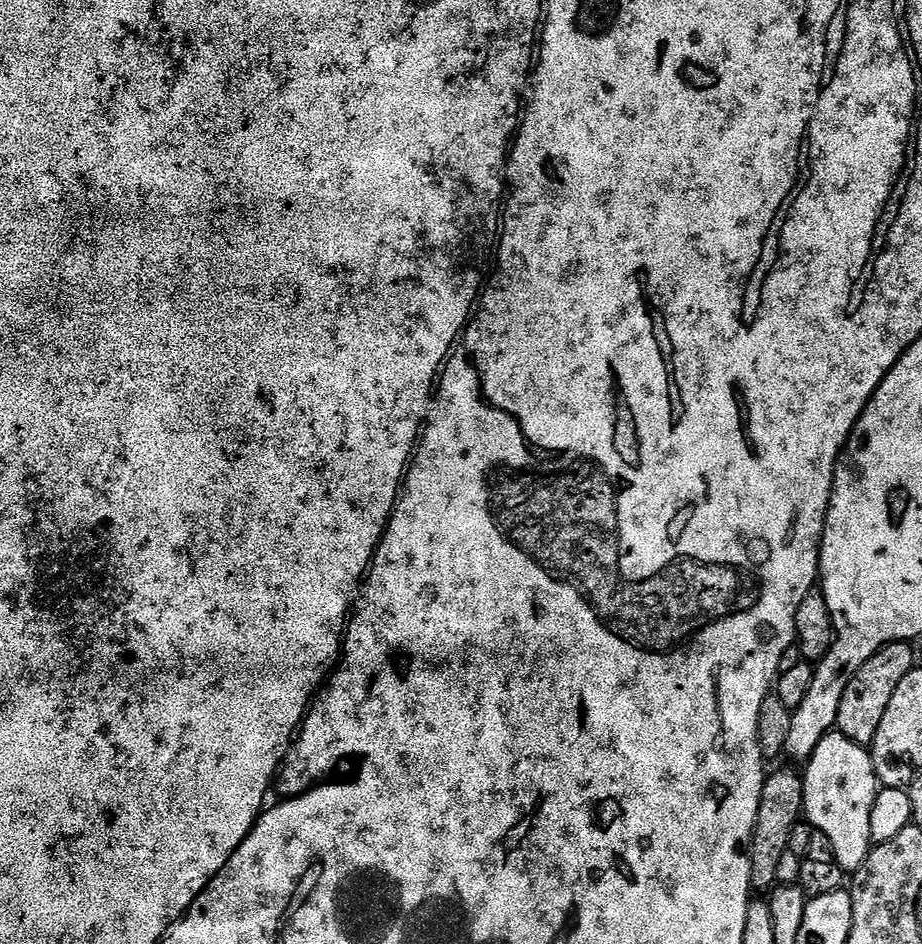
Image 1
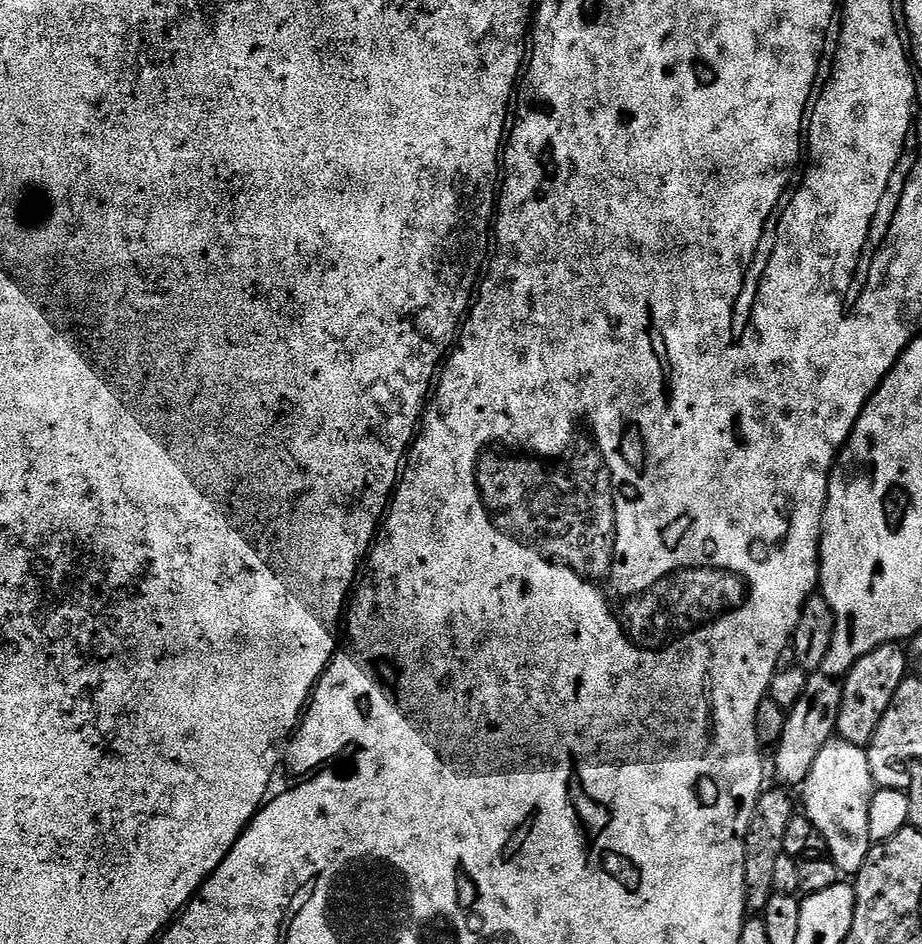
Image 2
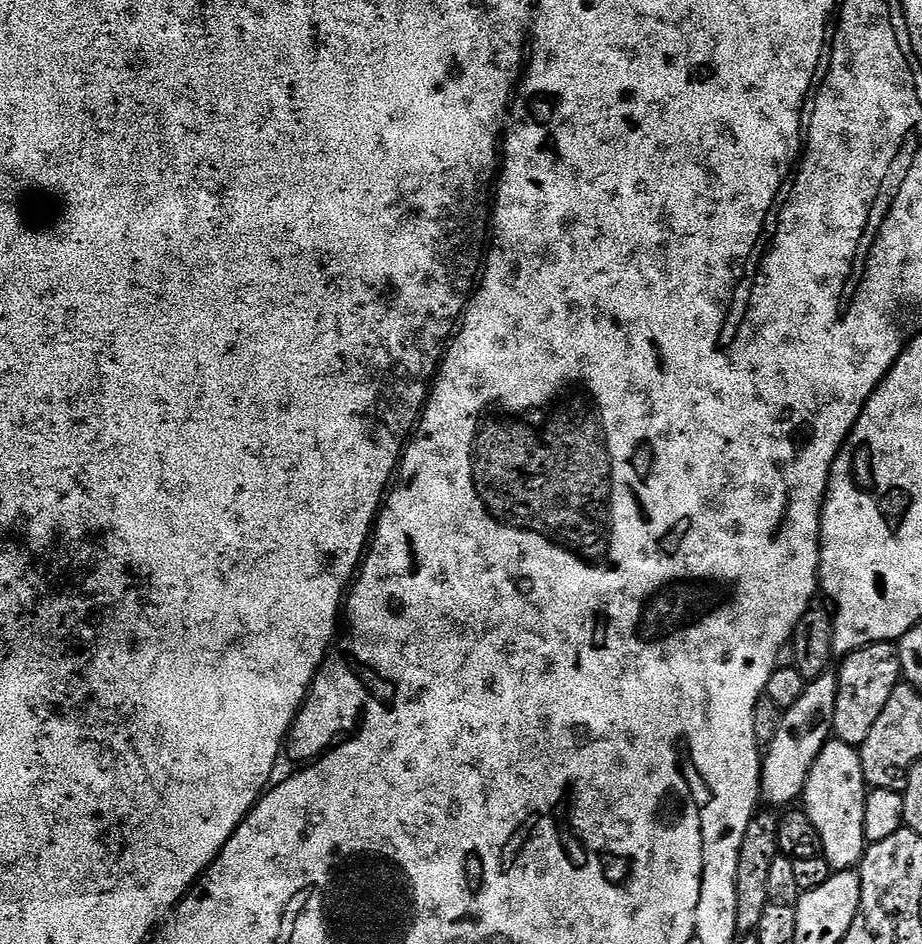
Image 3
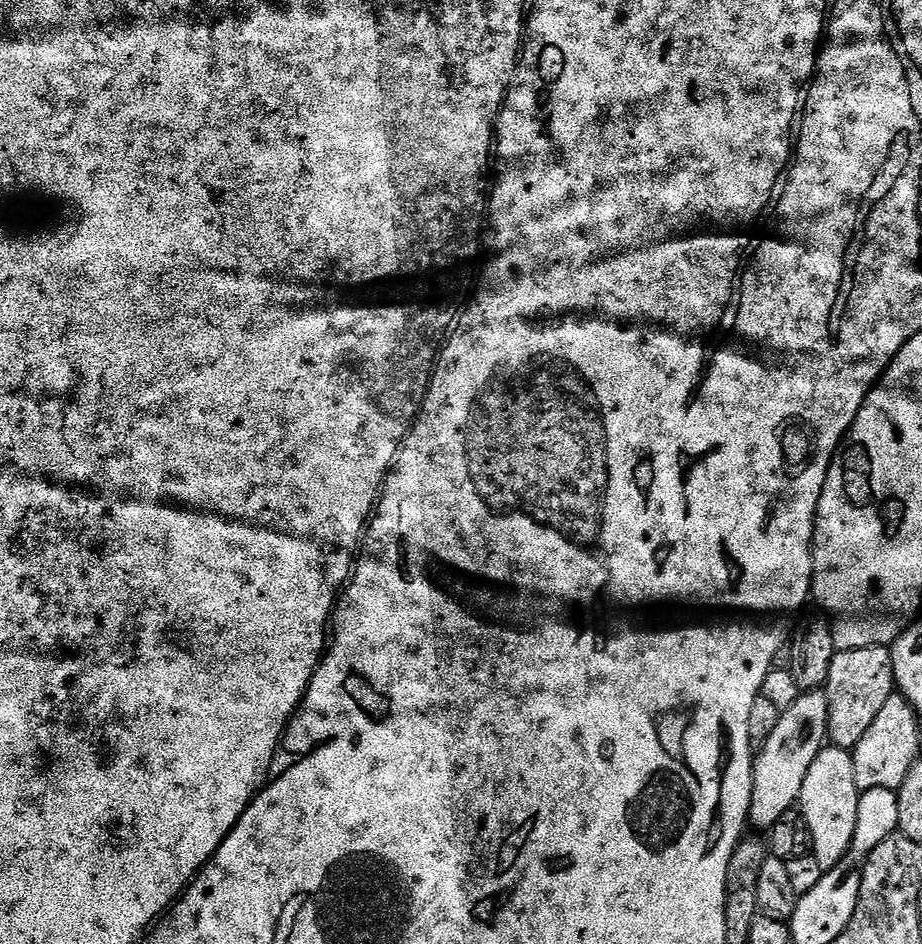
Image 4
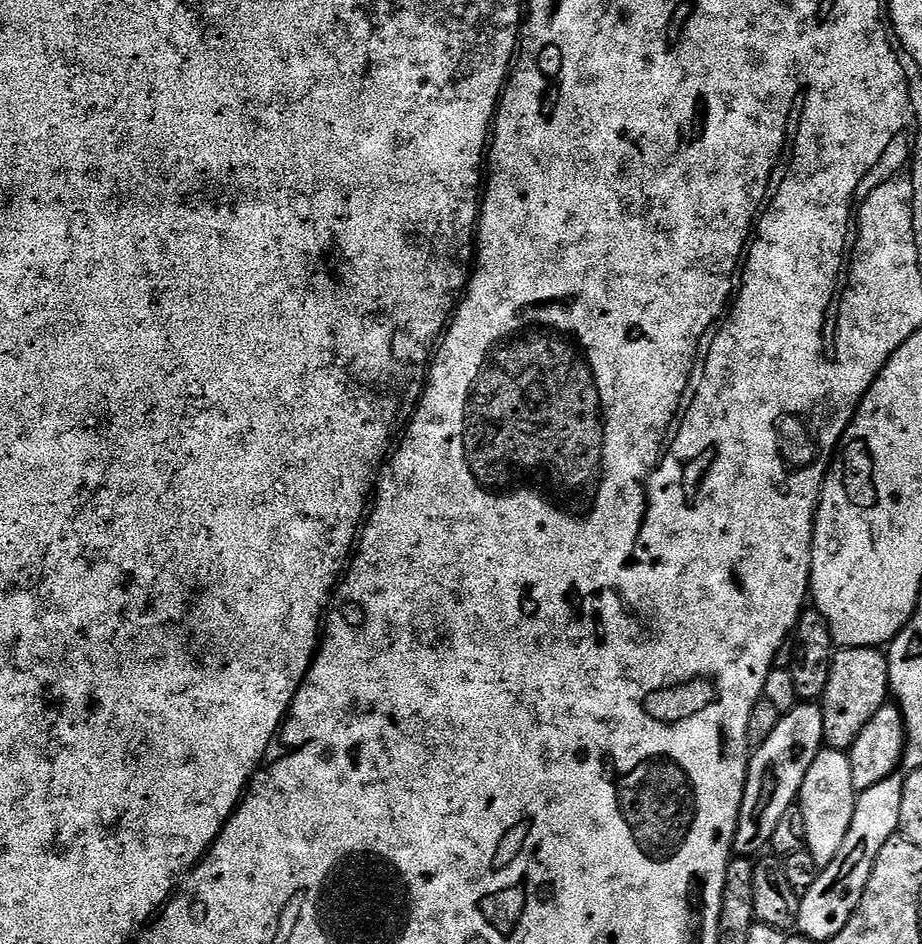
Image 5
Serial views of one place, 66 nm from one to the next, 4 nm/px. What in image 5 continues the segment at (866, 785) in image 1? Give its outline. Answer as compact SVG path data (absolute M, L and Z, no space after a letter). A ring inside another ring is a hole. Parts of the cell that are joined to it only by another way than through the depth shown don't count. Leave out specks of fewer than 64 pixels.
M825 747L814 758L798 797L802 818L806 818L806 847L810 854L814 854L814 862L818 862L820 869L830 866L838 850L842 850L842 842L846 842L846 834L854 818L857 795L854 778L850 778L847 755Z

